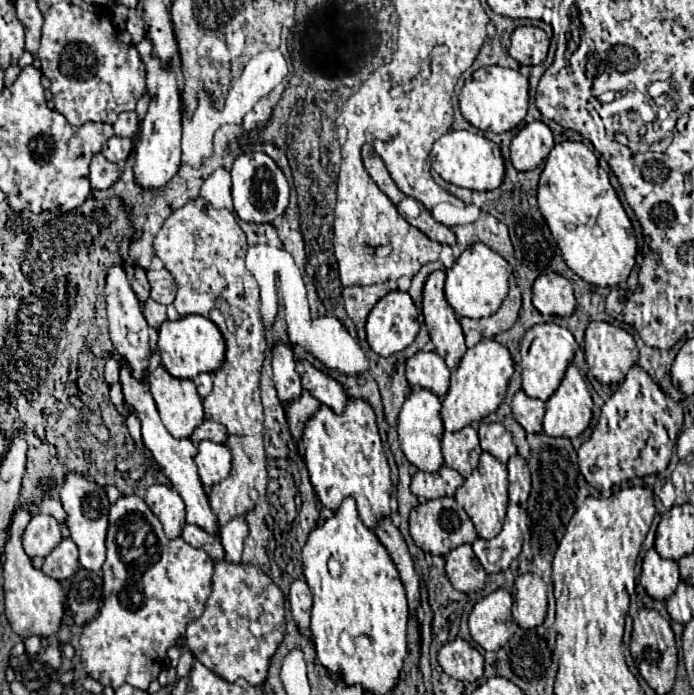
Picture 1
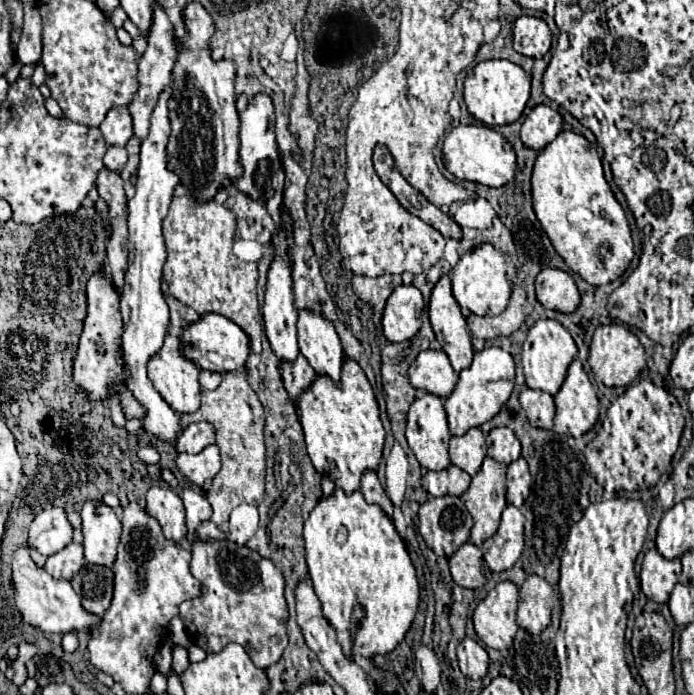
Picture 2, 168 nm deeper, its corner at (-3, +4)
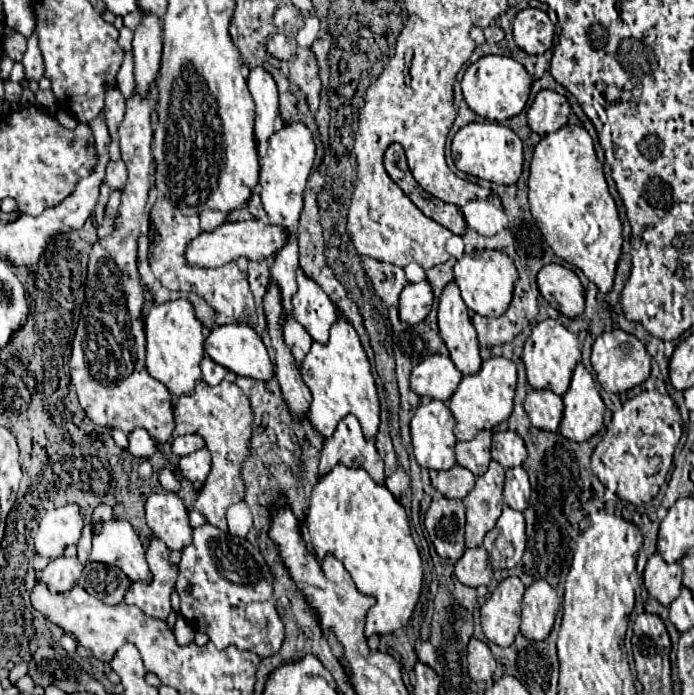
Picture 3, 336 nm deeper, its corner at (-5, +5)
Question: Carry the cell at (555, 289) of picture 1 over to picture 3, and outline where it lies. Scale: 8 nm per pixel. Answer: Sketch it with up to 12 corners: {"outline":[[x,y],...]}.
{"outline":[[546,264],[536,282],[566,318],[584,312],[584,286],[570,268]]}

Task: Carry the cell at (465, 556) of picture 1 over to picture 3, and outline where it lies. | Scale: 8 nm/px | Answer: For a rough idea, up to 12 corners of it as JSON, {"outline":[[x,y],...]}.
{"outline":[[484,546],[470,548],[456,562],[466,586],[488,586],[492,566]]}

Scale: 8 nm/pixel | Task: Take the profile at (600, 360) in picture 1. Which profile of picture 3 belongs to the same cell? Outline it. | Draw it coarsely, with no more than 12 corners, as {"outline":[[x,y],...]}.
{"outline":[[624,330],[604,332],[592,366],[606,392],[650,376],[646,346]]}

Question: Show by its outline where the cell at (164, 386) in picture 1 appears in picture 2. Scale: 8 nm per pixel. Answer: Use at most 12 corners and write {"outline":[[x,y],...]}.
{"outline":[[166,335],[148,377],[172,411],[200,407],[200,369]]}

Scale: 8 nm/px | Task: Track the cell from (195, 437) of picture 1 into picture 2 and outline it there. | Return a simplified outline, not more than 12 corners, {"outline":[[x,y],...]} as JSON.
{"outline":[[190,423],[178,437],[178,453],[200,453],[212,445],[212,423]]}

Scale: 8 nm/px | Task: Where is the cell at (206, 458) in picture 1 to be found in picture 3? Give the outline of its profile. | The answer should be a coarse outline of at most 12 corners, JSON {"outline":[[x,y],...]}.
{"outline":[[206,448],[182,456],[178,470],[192,484],[210,474]]}

